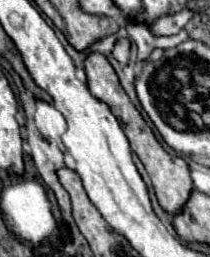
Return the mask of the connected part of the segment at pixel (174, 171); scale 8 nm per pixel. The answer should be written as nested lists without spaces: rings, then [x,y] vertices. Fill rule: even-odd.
[[[89,54],[87,60],[85,60],[85,72],[87,72],[87,80],[89,80],[89,92],[105,102],[109,106],[109,110],[113,112],[113,116],[123,124],[123,132],[127,134],[129,138],[129,144],[131,144],[131,150],[139,156],[139,160],[143,162],[151,182],[153,182],[153,188],[155,188],[155,194],[157,194],[157,200],[161,204],[161,208],[171,214],[171,216],[177,216],[183,212],[191,192],[193,192],[193,180],[189,176],[189,166],[183,158],[179,156],[169,156],[163,146],[159,144],[159,140],[155,138],[155,134],[151,132],[151,128],[145,124],[141,112],[133,106],[133,102],[129,100],[129,96],[125,94],[125,90],[121,88],[119,84],[119,78],[113,70],[113,66],[107,62],[105,56],[101,54]]]

